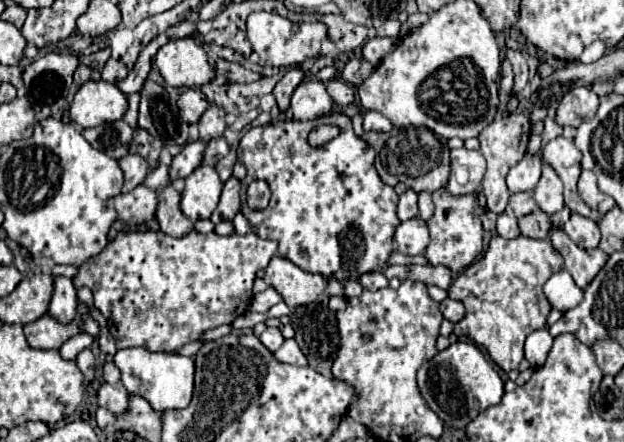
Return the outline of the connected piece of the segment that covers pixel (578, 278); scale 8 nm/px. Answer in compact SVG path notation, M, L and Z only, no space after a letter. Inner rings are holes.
M551 227L549 241L561 253L565 269L571 273L575 285L581 289L589 287L589 283L595 279L595 275L601 271L603 263L607 261L607 253L603 253L601 249L591 249L591 251L579 249L559 227Z

